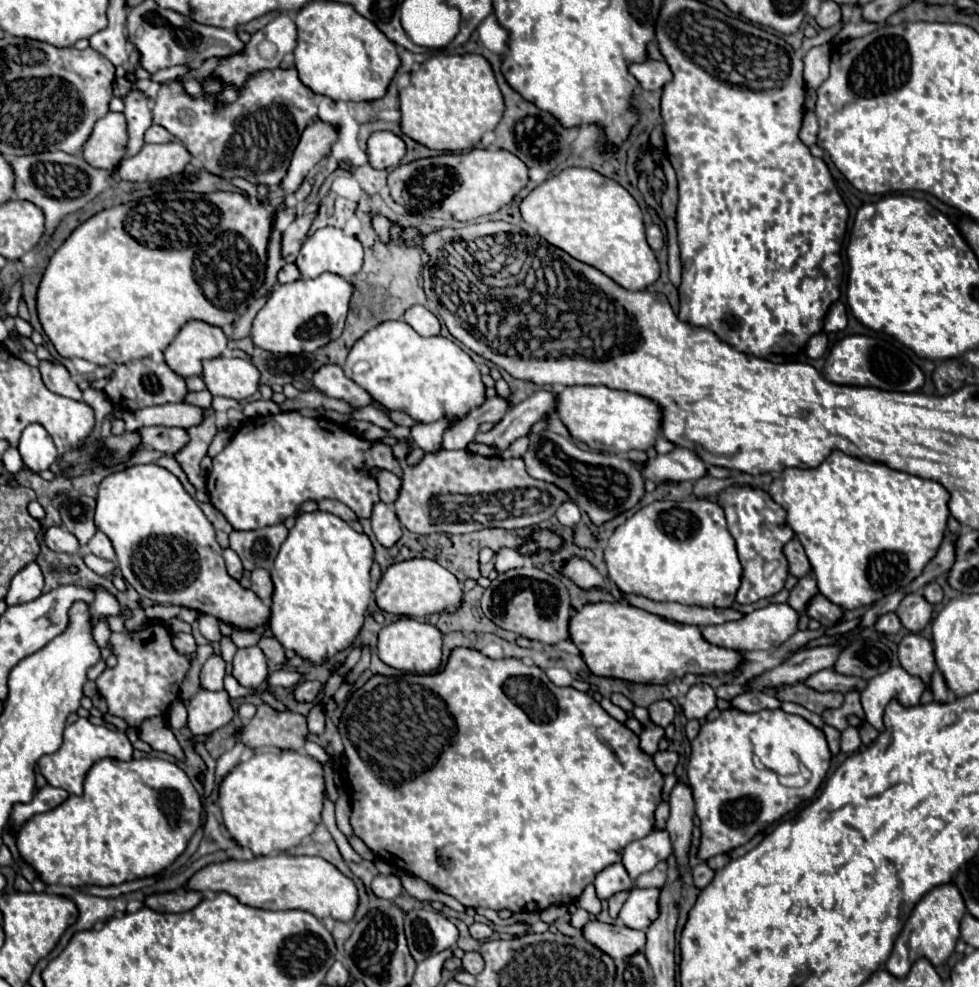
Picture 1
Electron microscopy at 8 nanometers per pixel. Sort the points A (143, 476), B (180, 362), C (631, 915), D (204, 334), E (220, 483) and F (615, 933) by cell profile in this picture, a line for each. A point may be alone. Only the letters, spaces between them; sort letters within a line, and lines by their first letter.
A
B D
C
E
F

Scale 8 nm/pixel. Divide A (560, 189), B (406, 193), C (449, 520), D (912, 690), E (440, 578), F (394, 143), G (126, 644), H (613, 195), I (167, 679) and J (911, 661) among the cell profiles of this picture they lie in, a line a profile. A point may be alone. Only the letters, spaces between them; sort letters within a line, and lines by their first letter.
A H
B
C
D
E
F
G I
J

